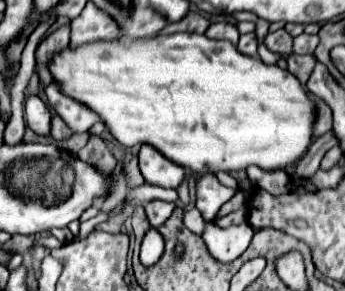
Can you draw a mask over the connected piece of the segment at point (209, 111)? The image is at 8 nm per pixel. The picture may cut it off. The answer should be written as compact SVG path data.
M196 33L156 35L156 37L148 37L148 39L136 39L136 41L130 41L130 43L126 43L124 39L92 41L92 43L84 43L84 45L78 45L78 47L64 47L60 53L56 53L48 61L48 71L52 73L54 83L60 85L60 93L64 97L80 101L82 105L92 109L118 143L122 143L124 147L152 145L166 159L174 161L174 163L178 163L186 169L192 169L194 173L244 171L248 165L258 165L266 171L284 169L286 165L294 163L304 153L304 149L310 147L310 139L312 139L312 105L314 105L314 101L304 93L306 87L302 83L298 83L296 77L292 77L290 71L284 71L278 65L264 65L258 57L240 55L238 49L230 41L214 41L214 39L208 39L206 35L196 35Z

